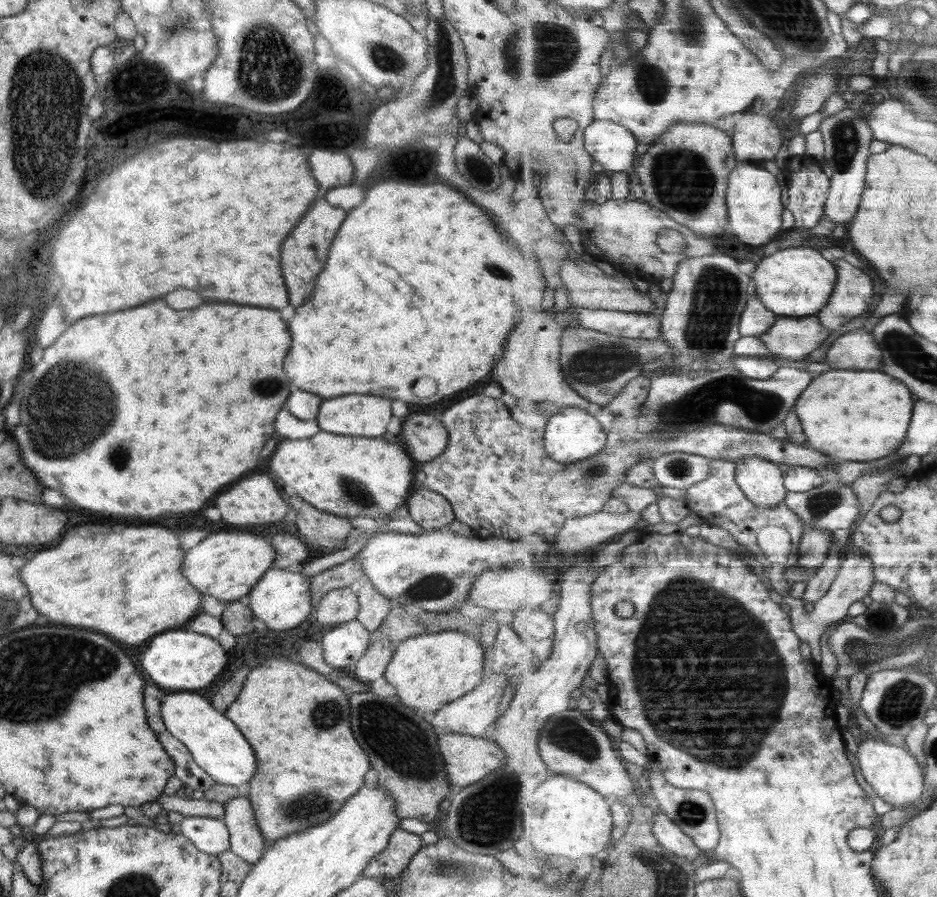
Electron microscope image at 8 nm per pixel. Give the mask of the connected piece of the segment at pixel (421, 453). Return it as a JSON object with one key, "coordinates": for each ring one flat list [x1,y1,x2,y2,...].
{"coordinates":[[414,414,402,426,402,438,418,462,428,462,442,454,448,444,448,432,430,414]]}

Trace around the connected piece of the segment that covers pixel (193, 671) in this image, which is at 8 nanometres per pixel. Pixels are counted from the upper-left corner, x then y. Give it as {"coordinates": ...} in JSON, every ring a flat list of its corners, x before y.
{"coordinates":[[162,632,150,640,146,650,140,656,140,666,148,674,148,678,164,688,172,690,196,690,212,683,212,680,224,670,228,664,224,648,204,636,194,632]]}

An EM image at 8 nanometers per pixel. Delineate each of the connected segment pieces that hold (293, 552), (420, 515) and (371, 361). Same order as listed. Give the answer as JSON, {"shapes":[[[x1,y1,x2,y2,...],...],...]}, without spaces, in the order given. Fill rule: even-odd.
{"shapes":[[[276,534,271,543,276,551,271,564,275,569,299,568,310,558,307,545,292,534]],[[416,485,406,504,410,516,424,531,447,528,455,520,448,500,426,487]],[[382,182,376,184,368,190,364,202,350,210,346,220,342,222,340,230,335,234,334,242,330,246,328,252,328,262,326,268,322,270,322,274,316,280,316,290,312,294,312,302,304,302,304,306,300,306,296,310,296,316,290,320,288,330,292,334,292,348,288,352,288,358,284,360,284,370,290,376,290,380,306,392,314,392,322,398,336,398,336,396,344,396,344,394,372,394,372,396,386,396,386,398,398,398,402,402,410,402,410,404,432,404,442,400,442,396,452,396,458,394,460,390,470,388,474,382,482,380,484,376,488,376,488,372,492,370,494,362,502,356,504,352,504,344,508,334,514,328,516,322,516,312,518,312,518,304,514,294,518,292,514,286,514,278,502,270,498,270,496,266,488,264,486,260,486,246,488,242,500,242,502,238,496,232,496,228,492,226,490,218,472,202,468,202,460,192,444,186,444,184,432,184,432,186,410,186,410,184,400,184,400,182],[430,376,436,380,436,396,430,398,418,398,412,392,412,386,418,378]]]}

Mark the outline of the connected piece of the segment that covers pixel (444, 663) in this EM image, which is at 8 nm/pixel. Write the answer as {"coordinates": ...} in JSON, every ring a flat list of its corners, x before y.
{"coordinates":[[445,631,402,640,395,645,392,660,386,667,386,681,400,702,412,710,438,712,445,704,464,697,482,682,486,653,476,638,465,633]]}

